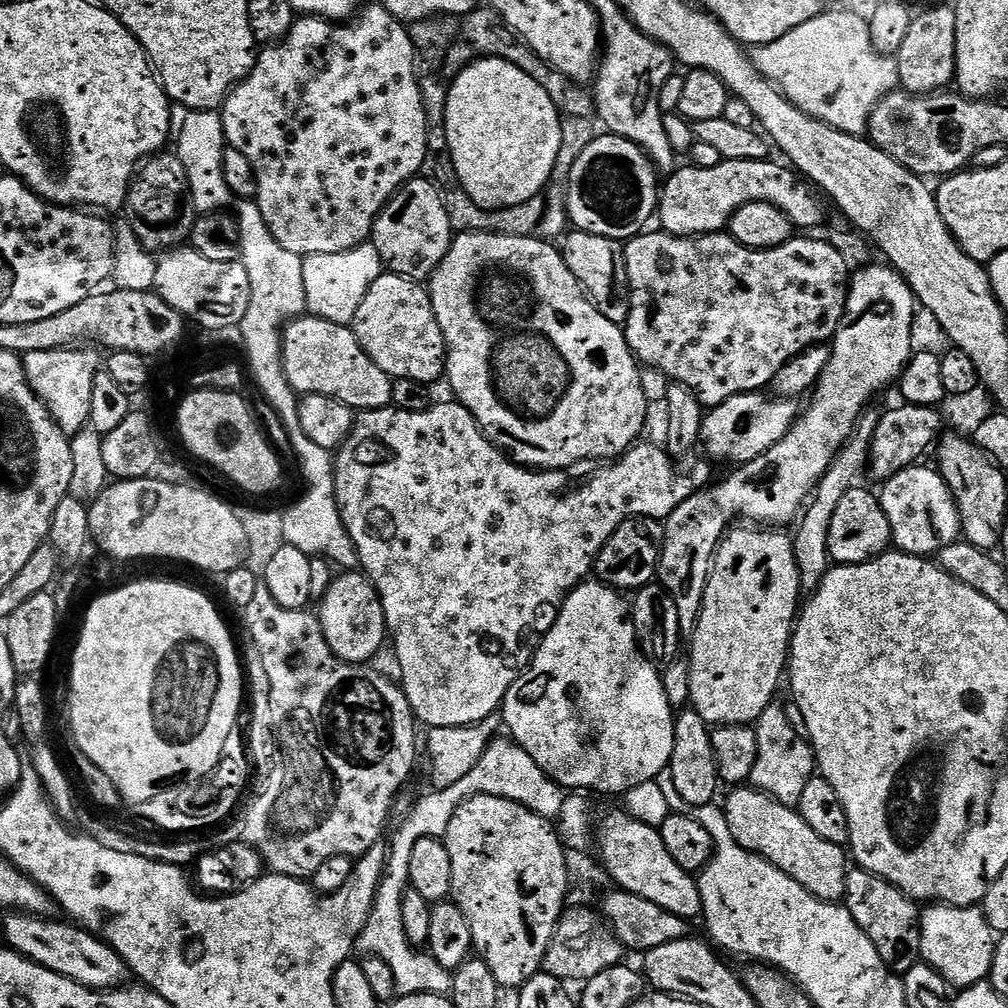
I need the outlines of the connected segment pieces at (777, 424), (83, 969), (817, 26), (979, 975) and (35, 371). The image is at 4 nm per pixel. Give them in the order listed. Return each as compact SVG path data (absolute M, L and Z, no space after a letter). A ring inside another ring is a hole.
M760 392L738 394L703 417L699 443L716 460L729 460L732 466L749 464L754 458L766 454L791 430L798 415L797 401L792 398L773 398Z
M9 911L4 920L4 936L7 947L41 964L46 970L54 970L74 982L97 990L115 990L129 979L128 963L105 944L93 936L87 928L81 928L67 919L56 920L47 916L29 916L27 912Z
M826 10L818 18L802 22L802 26L790 30L790 34L774 42L759 45L751 53L752 63L756 65L760 75L776 85L790 103L801 108L808 116L851 136L860 136L867 133L872 107L900 84L900 70L891 55L879 52L874 46L865 17L855 16L852 12L832 11Z
M932 902L920 913L919 959L942 974L942 978L957 990L991 977L997 943L997 933L984 916L983 907L959 908L949 903Z
M80 346L34 350L22 357L26 378L34 394L47 406L54 422L69 438L89 427L90 398L94 395L94 378L98 371L96 363L99 362L101 353L83 352L84 350Z

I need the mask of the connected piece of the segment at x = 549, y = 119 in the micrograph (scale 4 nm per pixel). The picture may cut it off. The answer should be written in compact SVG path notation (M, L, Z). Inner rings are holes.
M493 56L476 58L465 63L464 67L455 73L453 80L456 81L448 88L448 100L443 101L444 130L442 136L443 139L448 139L449 154L447 153L447 155L450 157L450 168L459 183L459 187L463 188L479 207L486 209L514 207L539 197L549 187L552 173L556 170L558 150L562 146L562 130L560 129L562 117L560 111L554 106L554 102L550 102L550 94L546 94L546 90L542 90L542 86L538 86L538 82L534 82L534 78L530 78L530 74L522 74L522 70L518 70L518 66Z

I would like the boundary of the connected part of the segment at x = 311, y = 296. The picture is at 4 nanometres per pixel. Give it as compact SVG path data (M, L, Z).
M371 242L360 244L350 251L336 254L314 254L303 259L303 282L306 287L307 311L324 321L351 325L357 316L367 290L383 275L384 267L377 248Z

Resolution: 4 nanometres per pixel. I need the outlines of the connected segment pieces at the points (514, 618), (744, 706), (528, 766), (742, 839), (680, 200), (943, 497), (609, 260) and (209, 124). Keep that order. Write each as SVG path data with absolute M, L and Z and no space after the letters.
M440 402L433 403L431 408L422 410L421 412L411 412L410 410L402 410L395 406L387 408L376 408L372 412L360 412L355 417L354 423L351 427L351 432L347 436L346 441L338 448L335 453L335 475L336 475L336 505L340 508L341 520L344 523L345 529L349 532L350 538L356 547L357 558L359 560L359 567L363 569L369 580L376 588L376 593L380 596L382 602L382 610L384 611L384 622L387 631L390 633L390 640L396 643L396 660L400 663L400 677L398 683L404 689L408 705L412 708L412 715L416 717L421 725L426 724L429 729L438 727L466 727L469 724L476 724L482 722L483 719L498 712L498 709L503 705L506 694L510 690L510 686L516 680L518 675L518 668L512 665L512 655L520 648L520 635L531 626L536 620L536 615L543 610L547 604L553 606L559 605L561 601L567 597L568 593L576 587L577 584L589 579L590 573L593 571L596 556L602 550L602 546L606 546L606 542L610 538L610 534L614 534L614 530L618 530L618 526L622 526L624 520L631 520L637 516L649 516L658 521L663 521L675 510L678 505L684 501L685 498L692 495L693 492L705 487L713 479L712 472L706 465L700 464L693 470L692 476L679 476L676 473L674 460L663 447L655 448L652 444L644 444L645 442L637 442L619 457L615 462L609 463L601 472L596 472L589 478L588 484L572 484L572 480L560 470L533 470L523 467L513 462L505 453L501 452L496 445L491 444L487 438L484 437L484 431L470 414L470 410L466 410L464 405L459 402L451 402L452 404L440 404Z
M736 526L731 529L721 540L716 548L716 557L712 559L712 569L708 572L708 581L706 590L702 598L700 607L700 617L696 623L696 628L690 637L692 643L692 656L689 663L689 701L694 711L702 717L710 726L719 726L722 724L747 724L755 725L762 713L766 710L768 704L773 703L776 687L786 672L788 663L788 650L792 647L792 630L798 619L798 609L802 604L802 589L800 586L800 571L796 565L796 549L794 540L787 531L773 530L768 526Z
M496 738L488 745L485 754L476 766L466 774L460 782L455 782L449 789L432 790L429 796L424 796L412 808L412 813L400 824L400 829L392 836L392 849L388 852L388 865L384 868L384 877L380 884L375 885L376 900L372 903L372 913L364 931L360 933L359 947L365 953L380 956L390 970L394 970L396 991L400 996L420 995L430 992L443 996L450 988L449 969L443 968L427 951L417 950L406 938L406 930L402 926L402 898L404 891L410 886L408 871L410 870L410 854L422 838L431 836L443 838L450 826L450 818L462 801L470 796L501 796L507 800L526 806L543 820L555 821L566 799L565 789L556 781L551 780L511 738Z
M751 786L731 789L728 801L722 804L730 834L738 846L766 858L778 870L790 874L798 886L810 890L823 900L840 902L845 899L846 878L850 856L841 845L818 838L810 826L800 817L796 808L782 806L773 796L767 796Z
M775 159L766 160L721 160L718 166L698 168L695 166L677 167L663 181L658 201L658 224L671 236L707 236L714 232L724 232L731 225L732 215L741 206L750 202L766 202L787 214L788 219L800 230L816 228L824 220L824 208L820 205L821 197L814 191L813 185L805 177L783 163L775 164Z
M913 466L899 469L895 474L883 481L885 483L884 489L879 489L878 495L882 510L886 510L886 518L890 521L892 544L899 551L908 552L911 556L932 558L946 546L950 546L961 539L962 529L956 499L953 498L952 492L946 486L944 479L940 477L939 471L932 466L929 466L929 468L920 467Z
M572 230L563 237L562 251L566 266L570 266L570 274L578 278L578 282L588 293L593 306L610 322L621 326L627 324L630 314L630 298L628 297L624 244L619 240L602 238L598 234Z
M189 111L184 121L179 121L178 136L180 141L174 145L174 151L179 156L182 166L186 166L188 185L192 191L192 207L197 213L218 212L231 209L234 197L230 186L226 186L226 178L222 170L222 158L226 141L224 138L224 123L220 112Z

